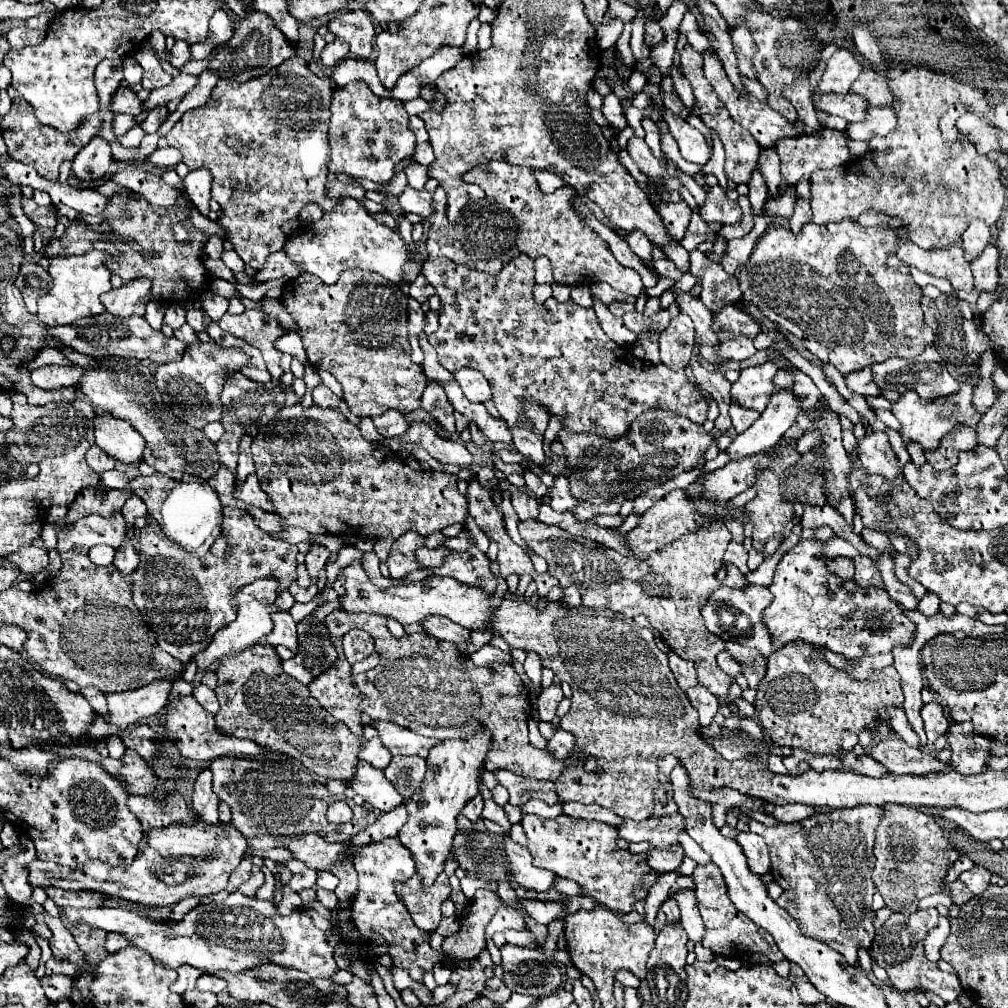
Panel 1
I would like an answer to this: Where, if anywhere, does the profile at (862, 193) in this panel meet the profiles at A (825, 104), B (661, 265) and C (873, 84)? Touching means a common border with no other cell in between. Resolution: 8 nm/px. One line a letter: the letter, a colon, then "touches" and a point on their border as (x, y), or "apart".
A: apart
B: apart
C: touches (891, 90)

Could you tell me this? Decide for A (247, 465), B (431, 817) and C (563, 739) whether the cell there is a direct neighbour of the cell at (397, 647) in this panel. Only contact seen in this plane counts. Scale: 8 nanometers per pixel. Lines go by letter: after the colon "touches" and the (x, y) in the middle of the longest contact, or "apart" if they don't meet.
A: apart
B: touches (471, 734)
C: touches (555, 756)

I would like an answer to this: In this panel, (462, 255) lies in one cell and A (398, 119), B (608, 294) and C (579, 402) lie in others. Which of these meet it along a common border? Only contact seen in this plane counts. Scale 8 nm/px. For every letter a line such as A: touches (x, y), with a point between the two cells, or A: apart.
A: apart
B: touches (614, 288)
C: touches (479, 268)

